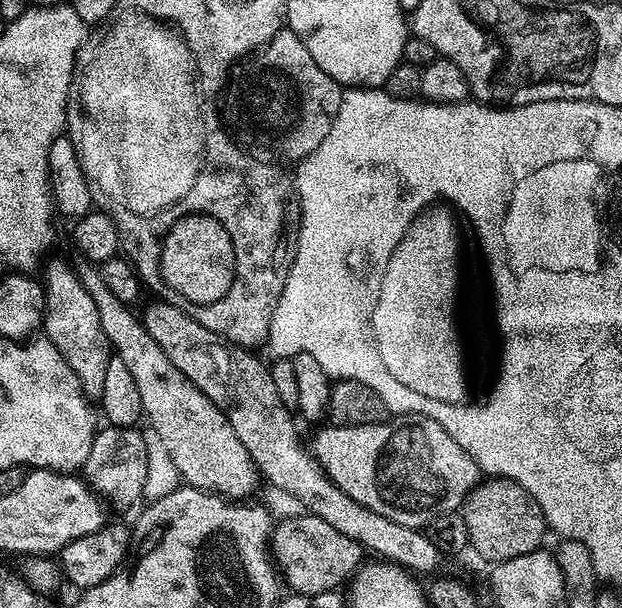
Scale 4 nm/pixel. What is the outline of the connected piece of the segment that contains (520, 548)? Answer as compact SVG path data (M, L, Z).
M489 475L478 480L477 486L466 495L459 512L467 527L471 549L488 563L515 559L542 548L541 540L547 534L545 516L539 503L535 503L519 483L506 477Z

